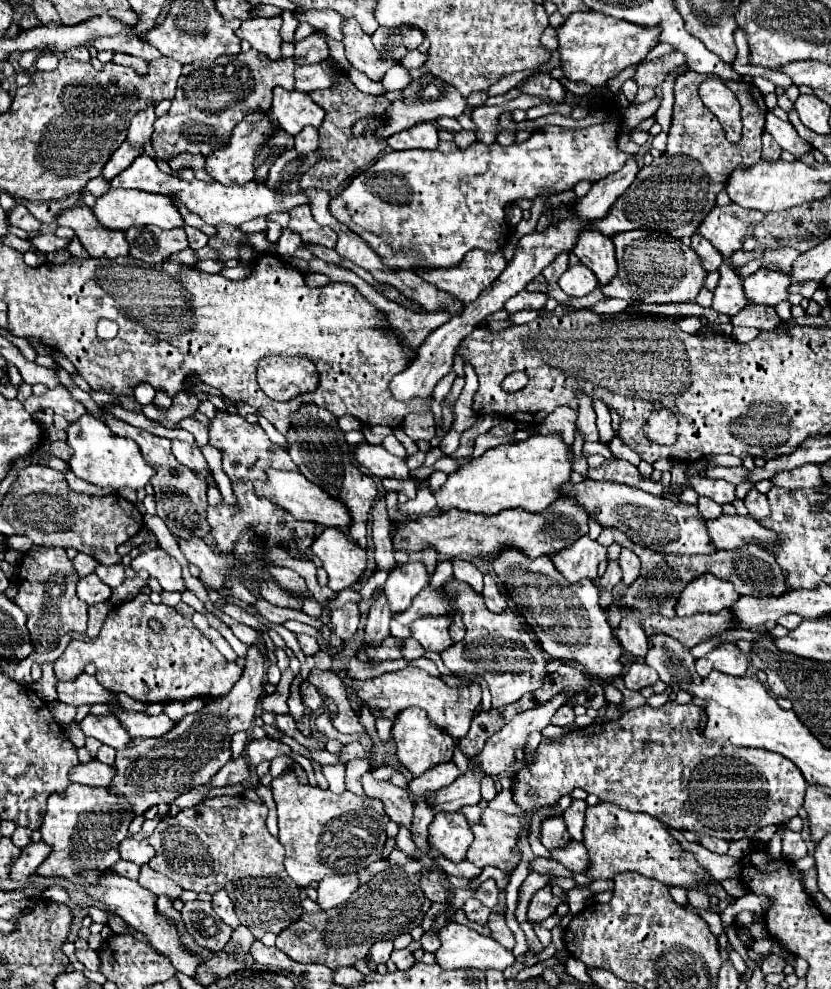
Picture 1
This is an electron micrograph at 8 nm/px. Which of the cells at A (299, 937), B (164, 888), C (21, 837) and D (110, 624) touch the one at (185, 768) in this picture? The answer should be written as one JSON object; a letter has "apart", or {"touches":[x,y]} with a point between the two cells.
{"A":"apart","B":"apart","C":"apart","D":{"touches":[229,691]}}

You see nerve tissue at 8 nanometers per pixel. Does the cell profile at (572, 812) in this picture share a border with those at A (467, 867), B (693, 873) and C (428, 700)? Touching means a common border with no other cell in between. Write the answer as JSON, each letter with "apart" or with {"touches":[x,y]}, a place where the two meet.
{"A":"apart","B":{"touches":[583,823]},"C":"apart"}

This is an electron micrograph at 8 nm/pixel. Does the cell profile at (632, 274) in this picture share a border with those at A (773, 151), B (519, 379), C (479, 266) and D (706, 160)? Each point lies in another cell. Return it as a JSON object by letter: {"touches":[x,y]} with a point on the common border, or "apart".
{"A":"apart","B":"apart","C":"apart","D":{"touches":[648,229]}}

